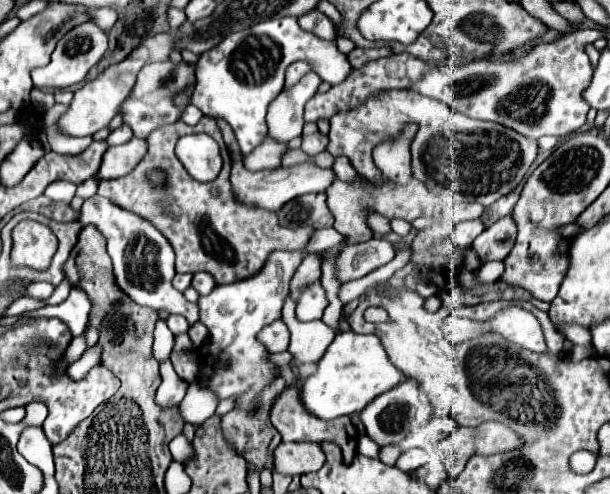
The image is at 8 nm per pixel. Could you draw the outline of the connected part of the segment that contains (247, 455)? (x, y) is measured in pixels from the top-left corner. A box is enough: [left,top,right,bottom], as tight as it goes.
[226,376,292,474]

